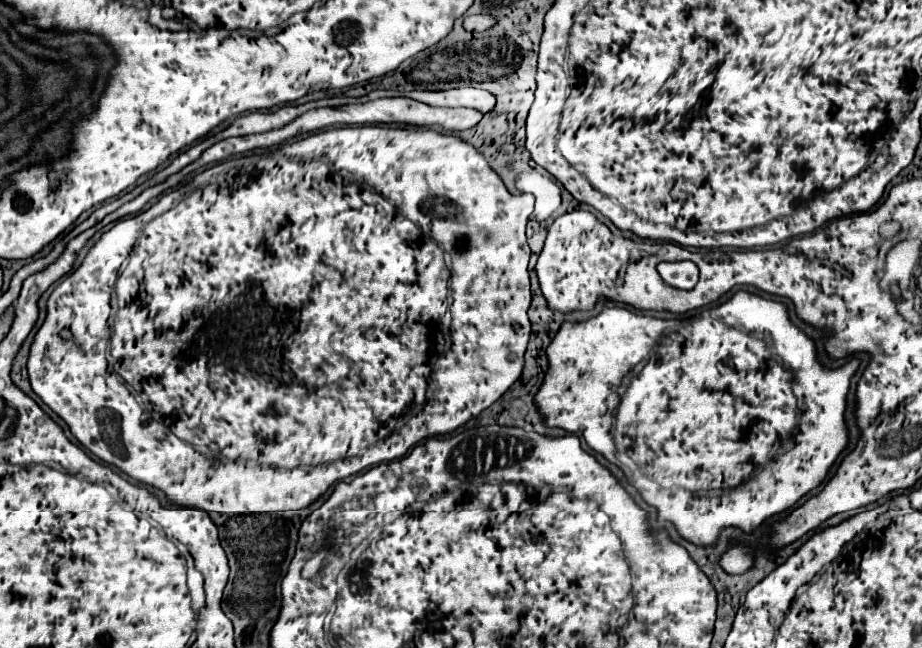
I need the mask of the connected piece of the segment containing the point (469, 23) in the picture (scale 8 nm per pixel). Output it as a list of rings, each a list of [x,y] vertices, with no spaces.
[[[472,15],[472,17],[466,17],[464,23],[462,23],[462,27],[466,31],[470,31],[470,33],[474,33],[474,31],[486,31],[492,25],[494,25],[494,19],[488,17],[488,15]]]

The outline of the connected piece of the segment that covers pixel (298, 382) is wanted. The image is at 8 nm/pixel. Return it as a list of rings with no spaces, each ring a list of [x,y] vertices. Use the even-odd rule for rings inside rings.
[[[364,125],[364,127],[342,127],[342,129],[330,129],[330,131],[322,131],[322,133],[316,133],[316,135],[310,135],[302,141],[296,141],[296,143],[286,143],[280,147],[280,151],[272,153],[272,155],[248,155],[248,157],[238,157],[238,159],[230,159],[230,161],[224,161],[224,163],[218,163],[214,167],[210,167],[208,171],[204,171],[198,181],[202,183],[200,189],[188,193],[180,203],[178,203],[178,195],[182,195],[182,187],[176,189],[173,193],[165,194],[156,205],[152,205],[148,211],[136,215],[136,217],[128,217],[128,219],[122,219],[118,221],[110,231],[106,231],[102,235],[102,239],[88,251],[84,263],[68,277],[64,277],[56,289],[52,291],[50,299],[48,299],[48,315],[46,315],[46,321],[44,325],[40,327],[40,331],[36,333],[36,339],[32,343],[32,349],[30,349],[30,359],[28,359],[28,375],[30,375],[30,383],[32,383],[32,389],[42,397],[44,403],[48,403],[70,427],[70,431],[74,433],[74,437],[84,445],[88,447],[96,457],[100,457],[102,461],[106,461],[108,465],[114,465],[118,469],[122,469],[126,475],[130,475],[132,479],[144,483],[144,485],[152,485],[156,489],[162,489],[168,499],[178,505],[178,507],[196,507],[196,509],[204,509],[204,511],[216,511],[216,513],[278,513],[278,511],[288,511],[288,509],[304,509],[308,507],[310,503],[314,503],[320,495],[324,495],[328,491],[330,485],[334,485],[336,481],[340,479],[346,479],[366,467],[372,467],[372,465],[378,465],[382,461],[392,461],[392,459],[398,459],[398,457],[404,457],[408,453],[410,447],[414,447],[416,443],[428,439],[428,437],[436,437],[436,435],[446,435],[454,429],[458,429],[460,425],[464,425],[466,421],[470,421],[472,417],[478,417],[484,409],[488,409],[494,401],[498,401],[508,389],[510,385],[520,377],[522,373],[522,367],[524,367],[524,353],[526,353],[526,345],[528,345],[530,337],[530,320],[528,317],[528,310],[531,305],[532,293],[530,289],[530,275],[528,275],[528,261],[530,261],[530,247],[526,243],[526,223],[528,223],[528,217],[532,215],[534,211],[534,197],[532,195],[512,195],[508,193],[508,189],[504,187],[502,179],[490,169],[490,165],[486,163],[486,159],[466,141],[462,141],[460,137],[456,135],[446,135],[446,133],[438,133],[438,131],[430,131],[430,129],[390,129],[390,127],[374,127],[374,125]],[[420,227],[430,227],[428,231],[434,231],[434,239],[438,239],[438,243],[426,235]],[[126,249],[132,249],[128,259],[126,259]],[[442,251],[450,253],[450,271],[444,263],[444,257],[442,257]],[[448,277],[450,277],[450,293],[454,295],[454,307],[450,307],[450,313],[452,313],[452,325],[450,325],[450,337],[452,337],[452,347],[450,351],[446,351],[446,355],[442,355],[442,359],[438,359],[438,363],[434,363],[434,351],[436,351],[436,343],[438,343],[438,337],[442,333],[442,317],[444,313],[448,311]],[[116,289],[116,305],[118,305],[118,313],[116,313],[116,319],[114,319],[114,327],[112,327],[112,333],[110,333],[110,323],[108,323],[108,317],[110,317],[110,295],[112,291]],[[112,351],[112,357],[118,361],[118,367],[111,367],[106,358],[106,354]],[[118,373],[124,377],[124,381],[132,387],[132,391],[142,399],[142,405],[146,407],[146,411],[154,417],[150,419],[150,415],[146,415],[146,411],[142,411],[142,405],[134,399],[134,393],[126,387],[126,383],[122,383],[122,379],[118,379]],[[198,447],[208,447],[212,455],[202,455],[202,451],[198,451]]]

